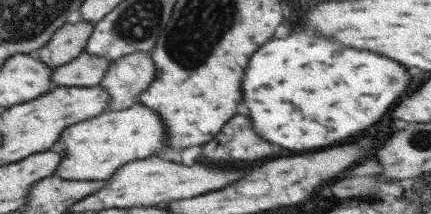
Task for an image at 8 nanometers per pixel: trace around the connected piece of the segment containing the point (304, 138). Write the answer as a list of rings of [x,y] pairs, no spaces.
[[[292,33],[286,39],[274,39],[262,45],[250,59],[250,69],[246,67],[242,79],[244,107],[250,111],[254,131],[284,149],[308,151],[320,149],[338,139],[354,135],[354,131],[364,131],[376,123],[390,107],[400,99],[400,93],[408,89],[408,73],[404,67],[378,57],[374,53],[362,53],[356,49],[344,49],[334,41],[324,41],[322,37],[312,37],[312,33]]]

